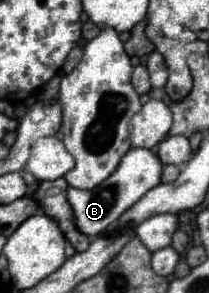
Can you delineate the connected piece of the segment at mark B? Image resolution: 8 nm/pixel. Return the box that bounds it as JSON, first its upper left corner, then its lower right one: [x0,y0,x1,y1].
[67,147,163,239]

